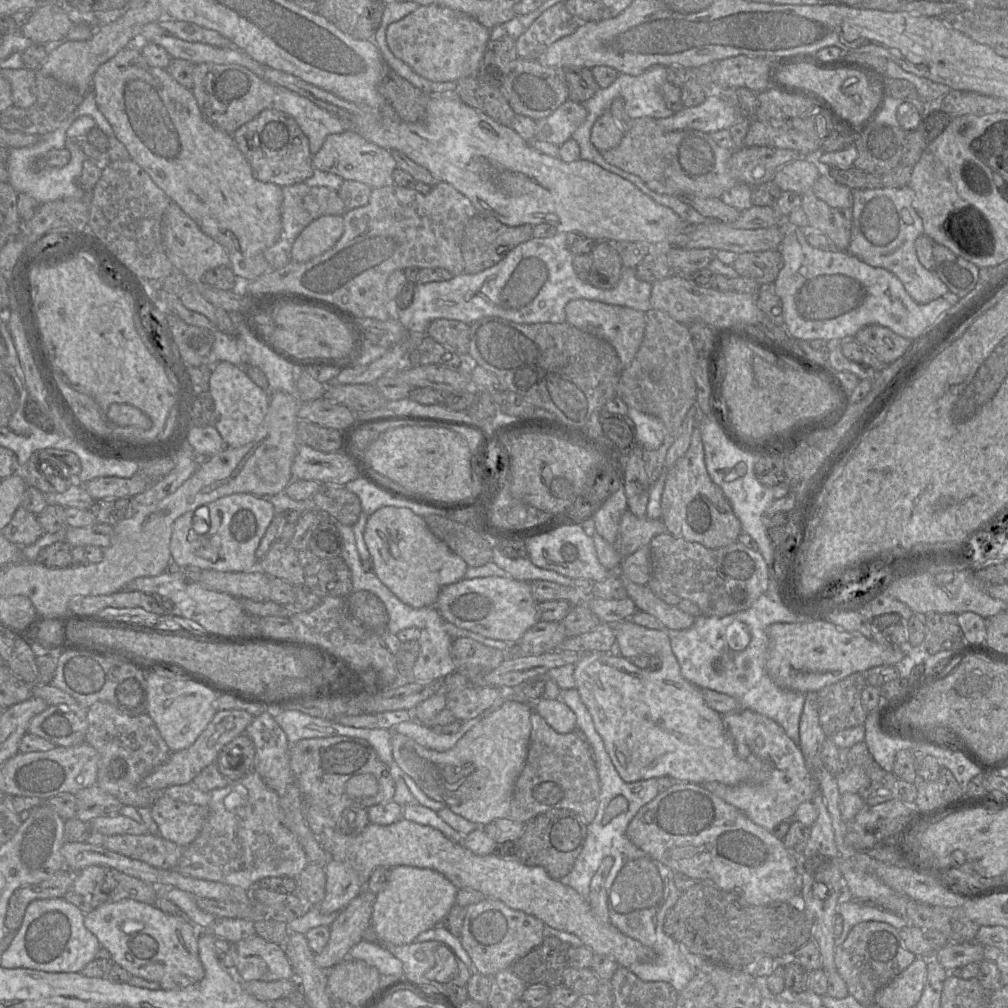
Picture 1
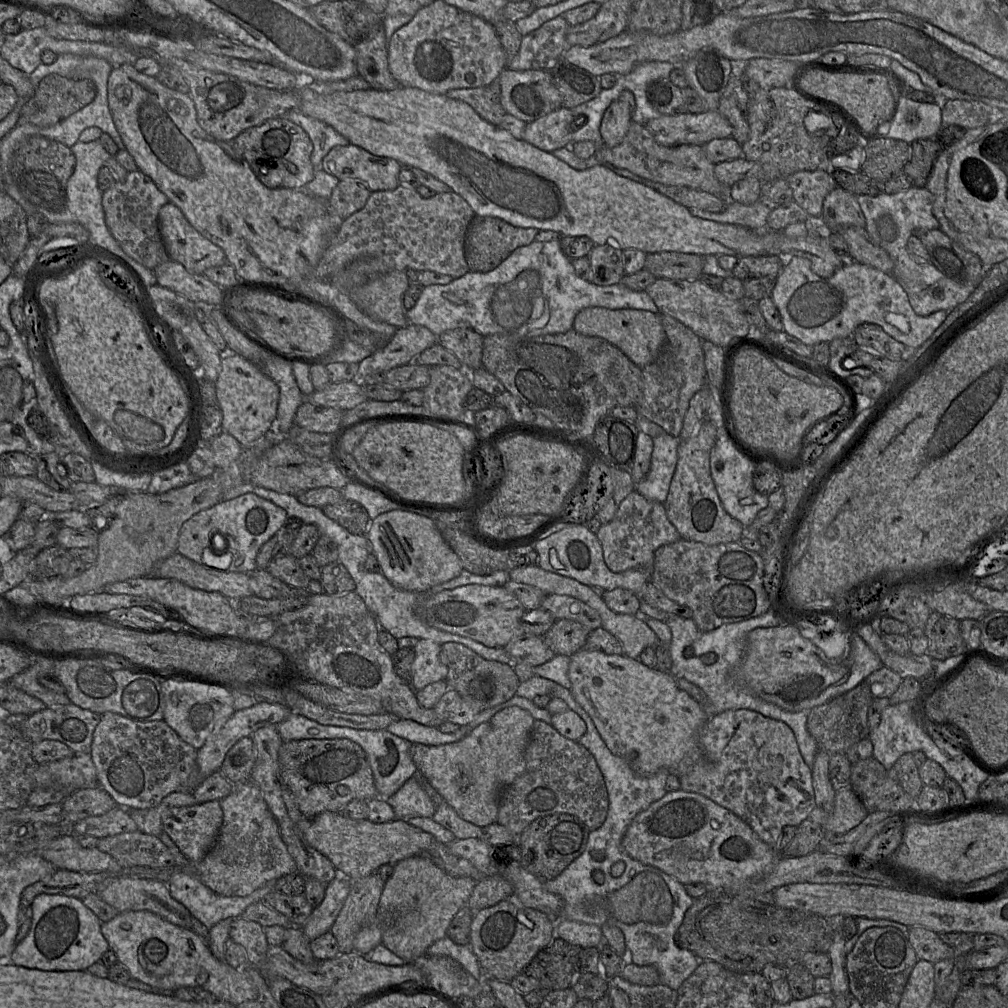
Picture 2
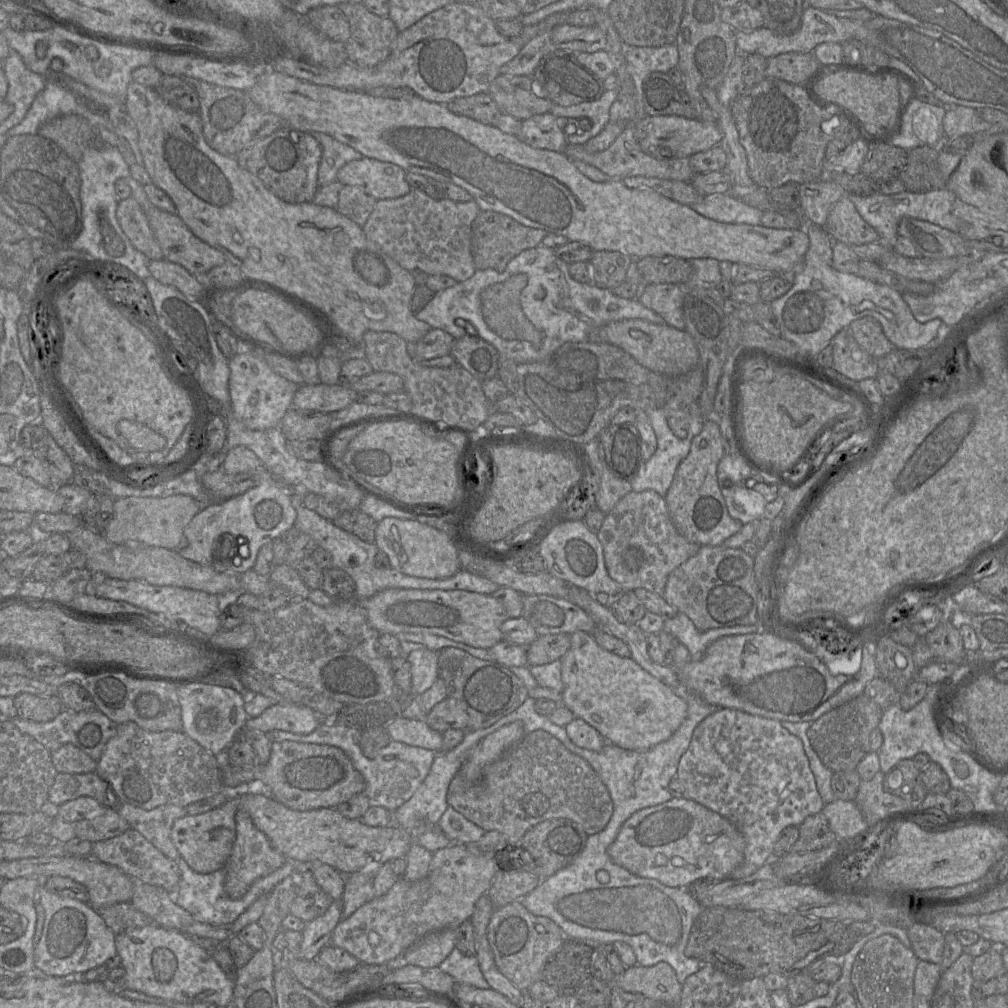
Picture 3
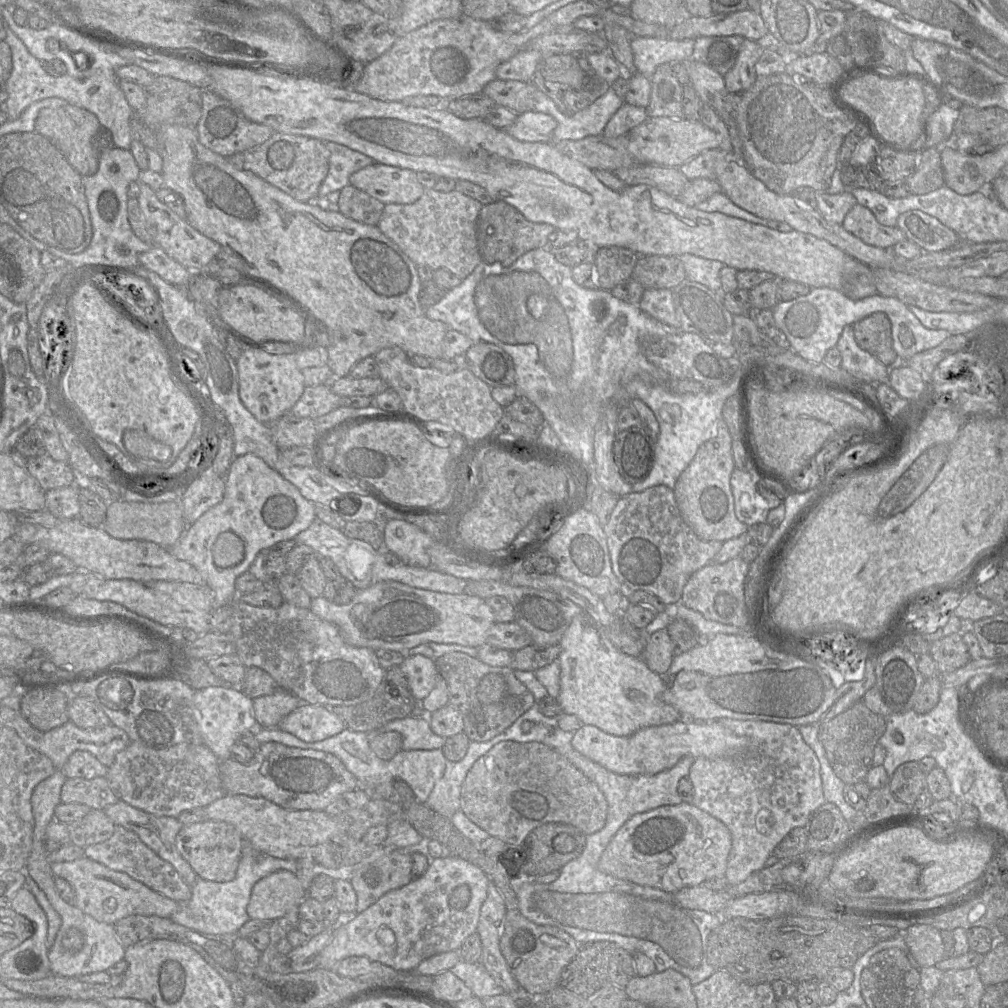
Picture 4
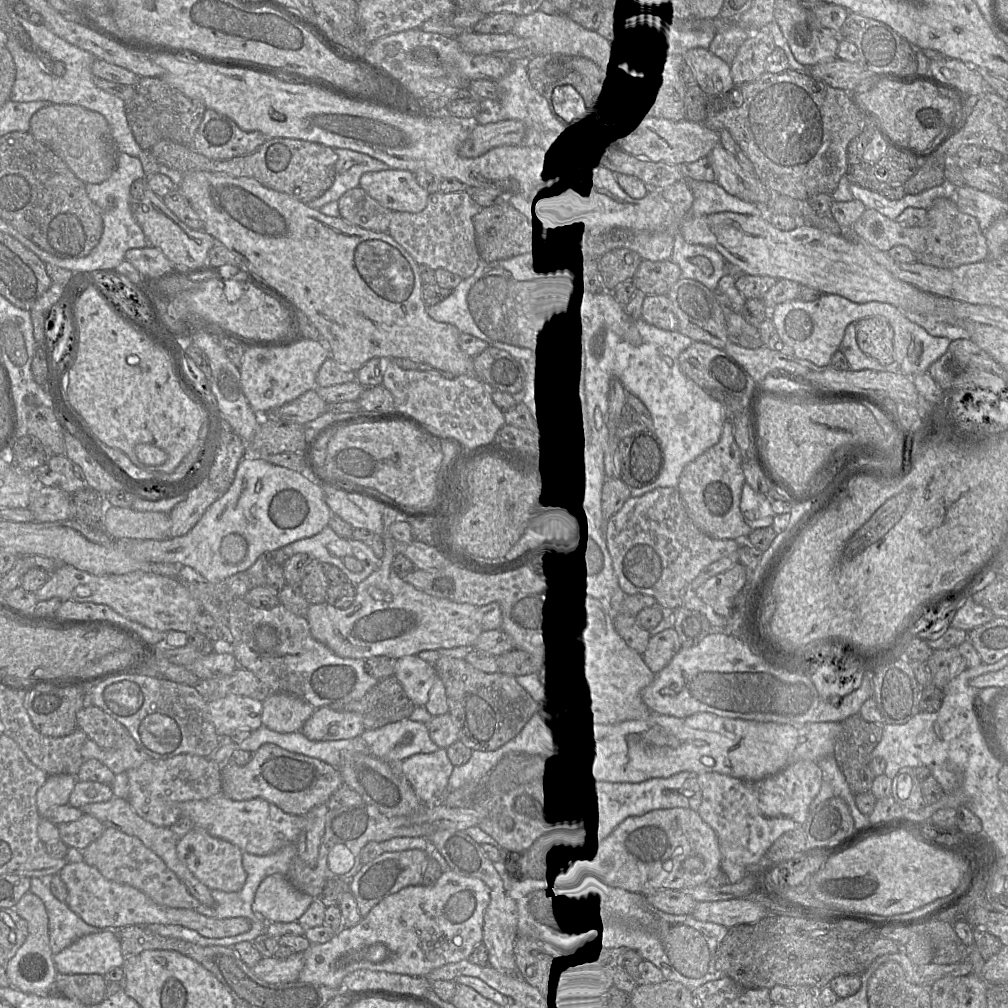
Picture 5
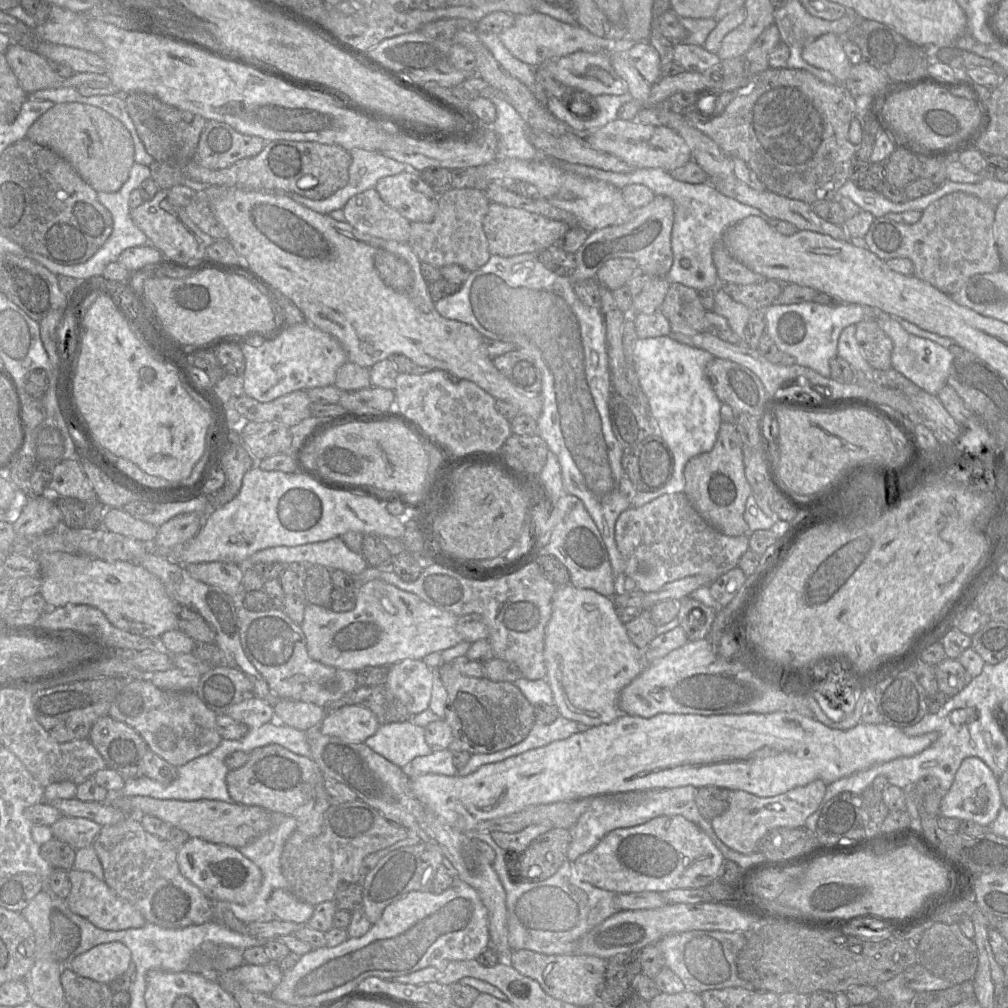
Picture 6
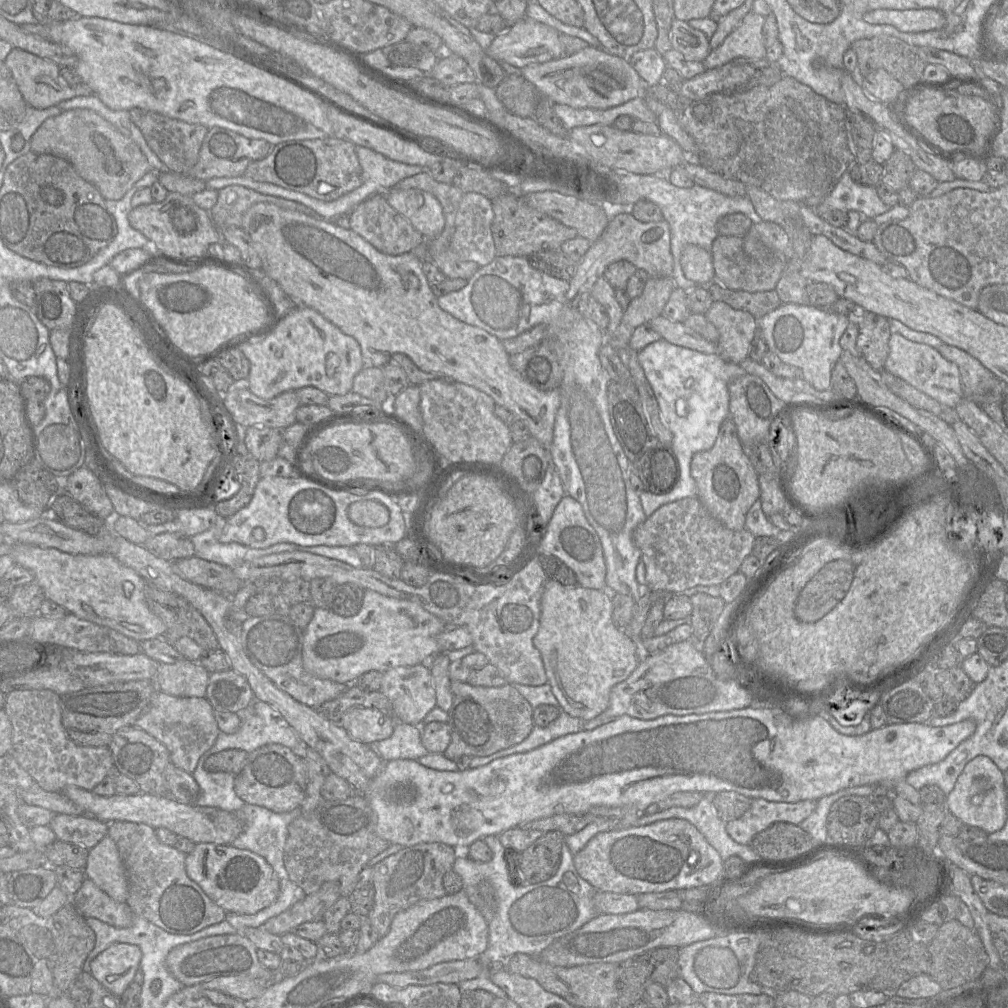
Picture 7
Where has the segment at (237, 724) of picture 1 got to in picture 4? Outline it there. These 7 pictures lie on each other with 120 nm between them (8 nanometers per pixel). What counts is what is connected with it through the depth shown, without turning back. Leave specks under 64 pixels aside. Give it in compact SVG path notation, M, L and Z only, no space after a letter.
M301 703L277 728L305 742L317 742L340 733L346 725L324 705Z

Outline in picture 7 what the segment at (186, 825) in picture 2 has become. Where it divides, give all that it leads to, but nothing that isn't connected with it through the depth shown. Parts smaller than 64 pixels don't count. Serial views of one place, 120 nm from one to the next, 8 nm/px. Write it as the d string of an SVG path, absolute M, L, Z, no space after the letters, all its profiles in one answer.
M195 844L193 851L186 855L185 868L188 877L226 913L255 914L274 903L279 895L280 883L275 871L263 857L250 850L238 849L232 845Z

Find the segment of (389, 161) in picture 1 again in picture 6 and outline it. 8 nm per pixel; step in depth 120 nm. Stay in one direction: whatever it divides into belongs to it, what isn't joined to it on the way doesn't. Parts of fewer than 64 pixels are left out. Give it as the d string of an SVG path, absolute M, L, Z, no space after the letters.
M417 171L383 177L374 189L381 199L412 222L431 222L438 209L438 192L427 185Z

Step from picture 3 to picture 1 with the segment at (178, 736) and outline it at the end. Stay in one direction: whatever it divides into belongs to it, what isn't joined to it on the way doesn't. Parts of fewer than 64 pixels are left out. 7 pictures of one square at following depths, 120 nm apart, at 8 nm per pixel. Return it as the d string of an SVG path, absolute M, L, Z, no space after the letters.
M98 701L87 709L88 729L85 741L99 754L97 785L124 805L151 808L164 793L141 788L141 780L164 763L171 751L150 716L129 716L111 703Z

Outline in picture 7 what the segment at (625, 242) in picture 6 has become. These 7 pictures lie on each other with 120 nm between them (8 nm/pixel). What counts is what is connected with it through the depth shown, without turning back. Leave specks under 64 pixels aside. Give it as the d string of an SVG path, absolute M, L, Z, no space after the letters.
M617 212L614 214L600 238L591 243L589 250L580 260L574 275L569 280L570 287L566 293L568 305L577 308L581 297L591 292L597 280L603 277L606 268L620 260L629 261L637 269L644 270L650 278L670 278L673 271L673 256L671 254L671 232L667 221L663 219L659 222L644 223L628 212Z

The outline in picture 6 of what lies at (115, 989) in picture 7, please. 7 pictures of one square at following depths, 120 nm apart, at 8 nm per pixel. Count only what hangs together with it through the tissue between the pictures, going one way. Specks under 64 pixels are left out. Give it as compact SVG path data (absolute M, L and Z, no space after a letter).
M114 941L99 944L74 957L68 967L79 976L108 985L127 972L131 961L129 948Z

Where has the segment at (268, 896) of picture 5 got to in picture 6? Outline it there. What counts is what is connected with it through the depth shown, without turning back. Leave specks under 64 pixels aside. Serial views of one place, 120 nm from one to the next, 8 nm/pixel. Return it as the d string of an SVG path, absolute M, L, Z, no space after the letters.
M288 889L274 890L267 904L276 919L297 924L306 924L314 912L313 905L300 900Z

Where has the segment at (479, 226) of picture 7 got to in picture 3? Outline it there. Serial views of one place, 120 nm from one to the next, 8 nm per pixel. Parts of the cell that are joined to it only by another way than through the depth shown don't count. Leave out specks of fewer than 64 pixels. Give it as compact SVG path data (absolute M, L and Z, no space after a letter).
M411 189L399 198L377 200L362 230L402 268L420 269L428 275L447 275L462 282L477 270L471 251L471 232L479 212L474 200L457 202L446 197L434 200L424 190Z

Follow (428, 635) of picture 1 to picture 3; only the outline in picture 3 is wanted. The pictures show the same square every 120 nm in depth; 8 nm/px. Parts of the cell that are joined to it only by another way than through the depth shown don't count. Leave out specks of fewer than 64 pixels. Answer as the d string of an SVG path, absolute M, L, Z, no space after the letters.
M428 648L412 651L407 656L411 665L414 695L421 695L439 678L438 651Z

